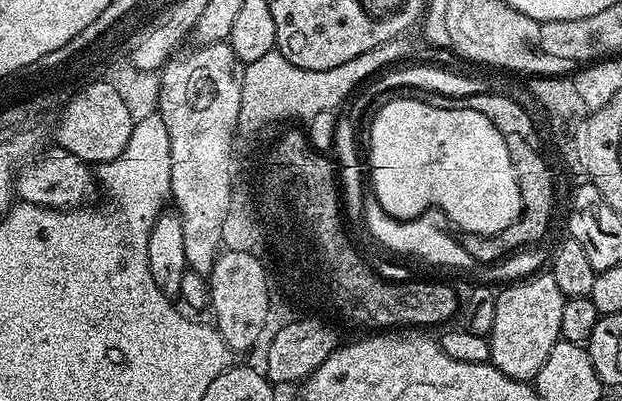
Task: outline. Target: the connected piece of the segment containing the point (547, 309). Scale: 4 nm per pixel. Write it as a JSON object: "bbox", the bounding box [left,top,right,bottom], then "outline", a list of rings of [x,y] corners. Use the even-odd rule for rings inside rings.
{"bbox":[488,272,566,382],"outline":[[[548,272],[531,273],[519,281],[503,285],[496,294],[496,320],[492,324],[488,341],[490,362],[504,376],[521,382],[530,382],[544,368],[548,352],[561,339],[560,315],[564,312],[566,298]]]}

